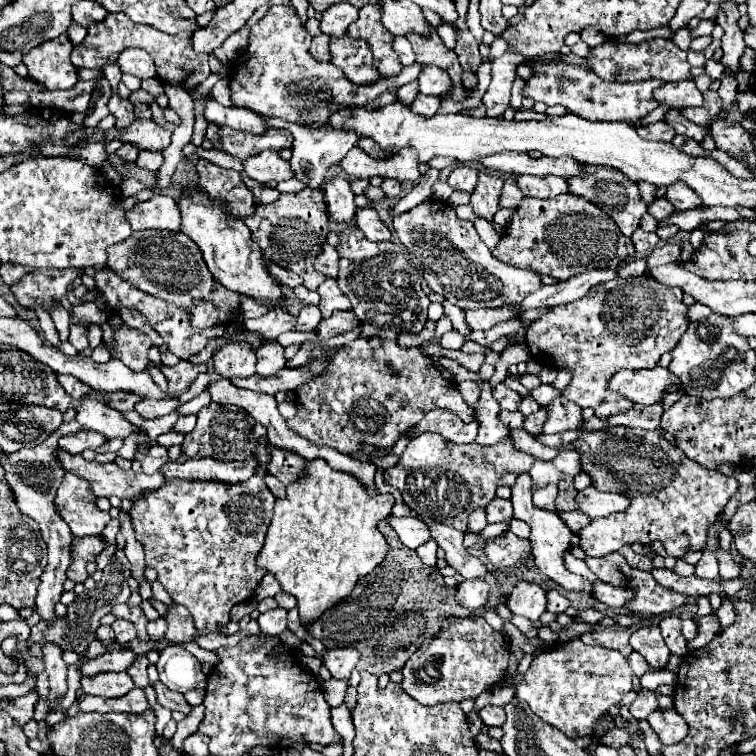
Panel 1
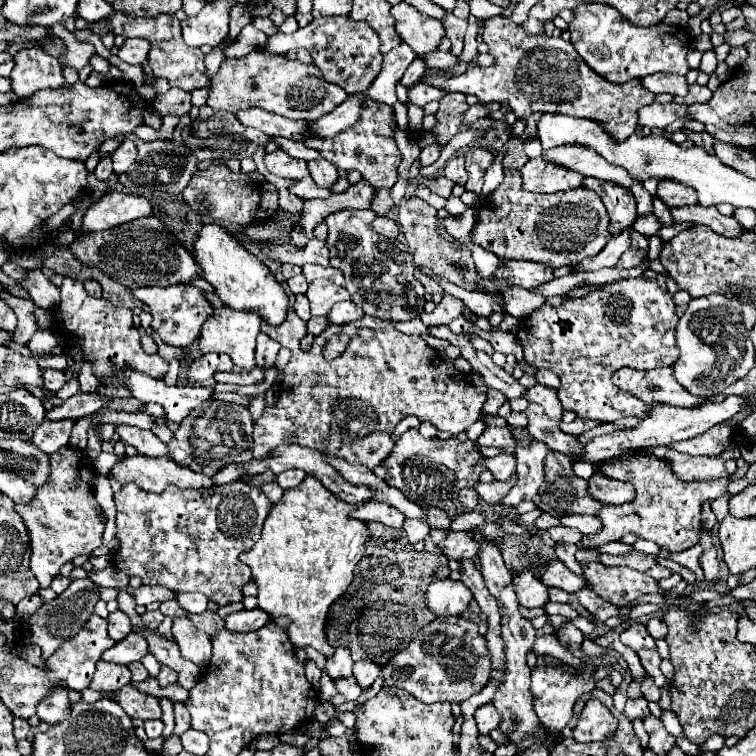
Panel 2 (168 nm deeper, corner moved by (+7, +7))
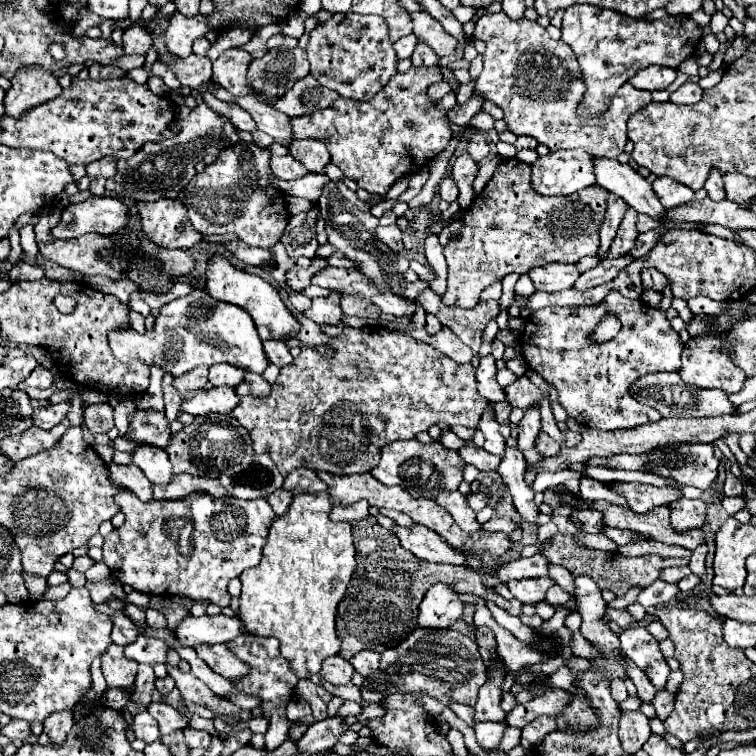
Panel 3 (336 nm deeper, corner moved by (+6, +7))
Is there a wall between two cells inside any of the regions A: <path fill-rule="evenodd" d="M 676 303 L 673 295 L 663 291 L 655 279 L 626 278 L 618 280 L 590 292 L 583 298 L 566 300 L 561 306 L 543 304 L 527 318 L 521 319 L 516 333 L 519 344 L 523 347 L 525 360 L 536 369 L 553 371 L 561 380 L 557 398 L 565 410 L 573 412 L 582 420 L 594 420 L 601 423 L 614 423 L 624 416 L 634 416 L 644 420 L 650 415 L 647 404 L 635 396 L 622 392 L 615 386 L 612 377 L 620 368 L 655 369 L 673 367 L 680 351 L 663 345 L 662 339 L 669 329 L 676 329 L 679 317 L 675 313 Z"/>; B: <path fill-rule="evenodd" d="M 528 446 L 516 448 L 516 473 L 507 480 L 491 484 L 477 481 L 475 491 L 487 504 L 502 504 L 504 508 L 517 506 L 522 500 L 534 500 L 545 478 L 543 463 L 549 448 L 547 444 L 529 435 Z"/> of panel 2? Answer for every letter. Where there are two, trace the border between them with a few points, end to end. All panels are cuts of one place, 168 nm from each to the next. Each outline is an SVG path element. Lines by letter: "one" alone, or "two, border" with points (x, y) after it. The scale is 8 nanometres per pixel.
A: one
B: two, border (516, 472), (517, 478), (501, 498), (501, 503)

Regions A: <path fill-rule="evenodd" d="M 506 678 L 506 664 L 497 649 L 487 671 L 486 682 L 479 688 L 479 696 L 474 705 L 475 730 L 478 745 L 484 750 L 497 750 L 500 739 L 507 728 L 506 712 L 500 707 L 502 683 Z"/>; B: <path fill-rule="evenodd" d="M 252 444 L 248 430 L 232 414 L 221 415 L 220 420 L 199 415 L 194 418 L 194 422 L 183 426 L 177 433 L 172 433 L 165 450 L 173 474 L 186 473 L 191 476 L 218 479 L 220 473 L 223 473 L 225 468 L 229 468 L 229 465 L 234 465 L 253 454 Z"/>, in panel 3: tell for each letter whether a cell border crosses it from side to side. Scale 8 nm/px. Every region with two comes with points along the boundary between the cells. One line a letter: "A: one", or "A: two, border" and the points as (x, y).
A: two, border (504, 721), (485, 719), (476, 722)
B: one

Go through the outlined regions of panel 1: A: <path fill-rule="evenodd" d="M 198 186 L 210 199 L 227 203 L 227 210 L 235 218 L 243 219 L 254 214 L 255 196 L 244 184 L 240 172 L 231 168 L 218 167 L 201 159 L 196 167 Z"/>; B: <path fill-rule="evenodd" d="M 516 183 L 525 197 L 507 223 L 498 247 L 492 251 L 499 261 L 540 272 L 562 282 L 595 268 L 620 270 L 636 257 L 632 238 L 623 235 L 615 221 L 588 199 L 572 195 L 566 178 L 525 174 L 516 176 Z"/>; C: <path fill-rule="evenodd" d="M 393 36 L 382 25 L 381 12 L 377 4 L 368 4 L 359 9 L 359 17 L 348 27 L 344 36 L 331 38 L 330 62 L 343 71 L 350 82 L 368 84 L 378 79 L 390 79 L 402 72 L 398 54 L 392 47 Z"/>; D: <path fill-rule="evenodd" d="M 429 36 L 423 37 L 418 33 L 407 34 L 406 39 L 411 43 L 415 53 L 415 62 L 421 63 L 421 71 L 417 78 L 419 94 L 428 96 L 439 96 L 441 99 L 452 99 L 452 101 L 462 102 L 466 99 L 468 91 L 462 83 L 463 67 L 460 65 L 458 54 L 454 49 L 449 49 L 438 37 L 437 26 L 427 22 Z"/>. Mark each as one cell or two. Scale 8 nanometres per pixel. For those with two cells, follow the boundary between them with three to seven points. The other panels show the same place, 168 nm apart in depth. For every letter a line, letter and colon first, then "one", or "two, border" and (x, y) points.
A: one
B: two, border (568, 192), (561, 192), (547, 198), (525, 196)
C: two, border (345, 34), (350, 38), (361, 38), (367, 44), (372, 55), (372, 63), (381, 78)
D: two, border (421, 64), (430, 63), (437, 65), (449, 76), (449, 88), (439, 96)

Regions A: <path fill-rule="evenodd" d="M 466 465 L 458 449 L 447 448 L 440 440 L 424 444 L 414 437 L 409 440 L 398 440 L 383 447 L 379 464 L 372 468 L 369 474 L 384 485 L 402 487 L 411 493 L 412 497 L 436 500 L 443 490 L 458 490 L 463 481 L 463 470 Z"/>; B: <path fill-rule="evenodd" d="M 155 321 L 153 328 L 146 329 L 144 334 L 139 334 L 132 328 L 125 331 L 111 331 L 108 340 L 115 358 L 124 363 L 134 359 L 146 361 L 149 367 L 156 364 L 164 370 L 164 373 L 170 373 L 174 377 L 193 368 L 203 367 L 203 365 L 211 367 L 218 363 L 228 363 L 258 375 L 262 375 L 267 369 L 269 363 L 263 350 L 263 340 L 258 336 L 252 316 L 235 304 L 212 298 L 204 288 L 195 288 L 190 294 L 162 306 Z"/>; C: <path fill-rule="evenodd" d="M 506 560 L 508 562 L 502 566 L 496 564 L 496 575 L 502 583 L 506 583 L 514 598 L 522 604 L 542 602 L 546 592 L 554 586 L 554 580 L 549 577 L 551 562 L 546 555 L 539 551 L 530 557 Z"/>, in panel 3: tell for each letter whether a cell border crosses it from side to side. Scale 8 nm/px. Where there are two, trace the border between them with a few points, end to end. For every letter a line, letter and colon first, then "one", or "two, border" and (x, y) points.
A: one
B: one
C: two, border (548, 577), (512, 578), (506, 583)

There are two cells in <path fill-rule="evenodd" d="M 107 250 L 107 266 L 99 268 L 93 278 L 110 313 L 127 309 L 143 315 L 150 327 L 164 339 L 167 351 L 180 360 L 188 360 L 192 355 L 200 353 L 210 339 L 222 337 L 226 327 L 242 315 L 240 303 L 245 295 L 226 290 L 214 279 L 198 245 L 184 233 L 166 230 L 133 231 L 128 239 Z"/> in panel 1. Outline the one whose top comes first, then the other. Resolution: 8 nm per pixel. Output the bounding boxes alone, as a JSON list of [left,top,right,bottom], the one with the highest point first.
[[107,230,244,330],[93,266,227,360]]

